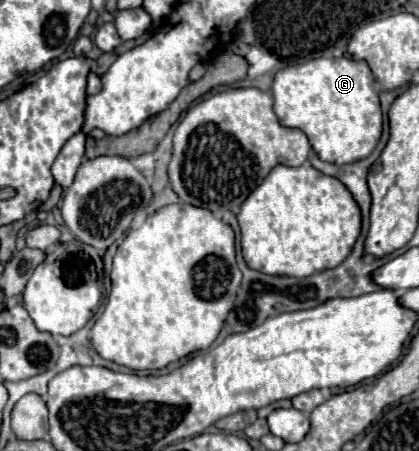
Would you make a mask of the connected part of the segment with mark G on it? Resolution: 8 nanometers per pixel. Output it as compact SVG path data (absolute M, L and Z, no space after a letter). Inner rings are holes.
M320 57L300 65L280 69L274 77L272 95L274 95L274 111L280 117L282 125L304 131L308 135L310 145L314 147L314 151L318 153L322 161L336 163L336 165L360 161L368 157L380 141L380 135L382 135L380 99L376 91L376 79L366 61L356 61L348 57L340 57L340 59Z

